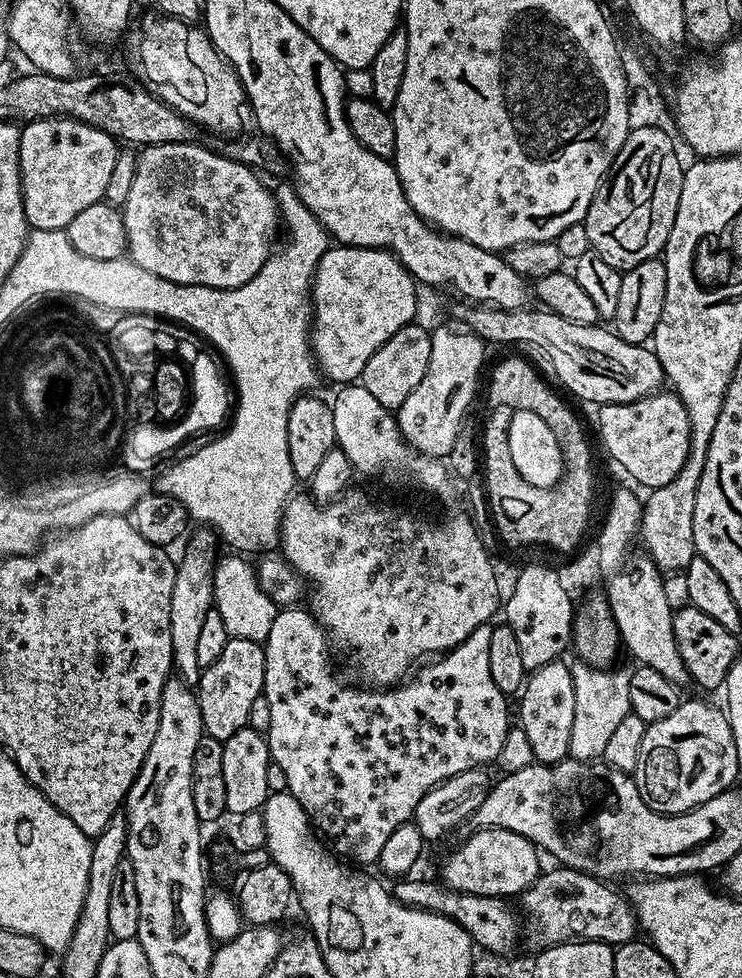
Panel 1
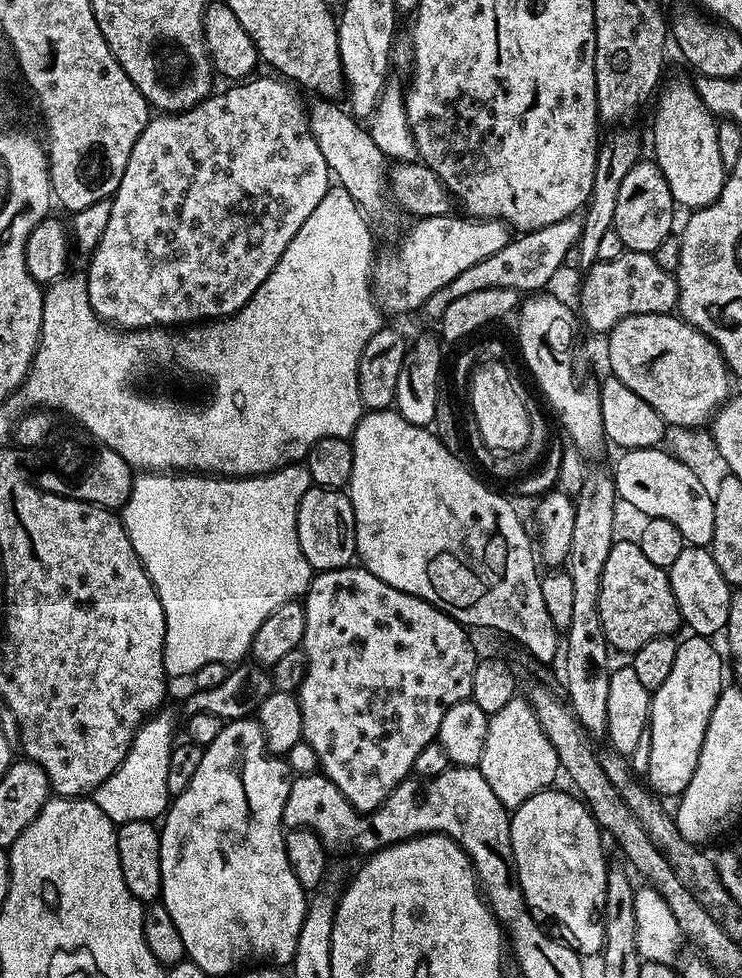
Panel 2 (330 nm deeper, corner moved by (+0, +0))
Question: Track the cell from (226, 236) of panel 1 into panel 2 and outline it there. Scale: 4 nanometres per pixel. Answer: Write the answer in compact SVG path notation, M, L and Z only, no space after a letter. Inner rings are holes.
M267 75L233 83L225 92L217 91L185 112L156 114L149 119L130 152L130 162L126 162L126 174L122 174L116 195L111 197L110 222L106 222L102 242L90 254L92 262L86 271L88 297L94 314L101 320L121 330L139 330L188 326L193 322L211 322L232 316L242 310L258 286L266 282L270 270L274 270L278 258L282 258L282 250L290 246L294 234L302 230L302 222L306 222L314 206L322 202L330 187L330 173L326 158L322 158L322 150L318 150L318 142L314 142L314 134L308 125L305 101L300 101L301 93L289 81Z

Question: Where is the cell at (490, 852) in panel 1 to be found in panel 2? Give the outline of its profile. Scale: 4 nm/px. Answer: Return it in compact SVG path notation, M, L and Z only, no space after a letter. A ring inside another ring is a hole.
M555 787L545 788L527 798L510 816L510 846L514 850L516 876L529 909L541 917L549 916L560 923L567 943L571 944L581 957L589 958L604 947L604 926L598 919L607 888L607 874L610 860L604 857L602 829L592 817L587 803L579 795L555 792Z

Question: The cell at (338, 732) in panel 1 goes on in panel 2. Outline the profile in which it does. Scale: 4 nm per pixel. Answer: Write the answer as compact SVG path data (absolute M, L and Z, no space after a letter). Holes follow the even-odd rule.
M363 566L316 572L312 577L312 585L302 597L302 603L306 610L306 630L302 645L305 660L304 677L300 680L300 692L298 691L302 712L302 740L310 746L310 750L314 750L319 771L323 772L326 778L330 778L330 782L334 782L334 786L338 786L342 794L346 794L346 798L352 803L357 813L367 814L373 812L378 806L382 806L382 802L386 802L388 795L403 780L408 779L418 754L436 740L438 726L442 726L442 717L446 714L446 710L471 697L478 653L472 649L472 640L467 636L469 633L465 625L457 622L452 616L446 615L442 610L438 610L430 602L382 582L382 578L370 574Z

